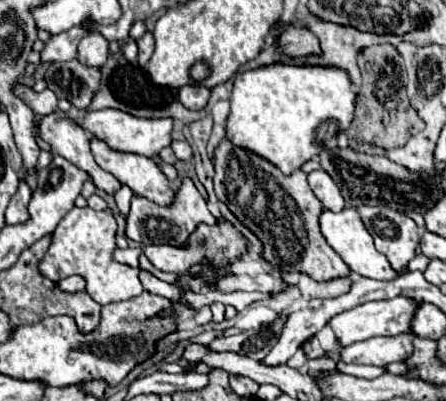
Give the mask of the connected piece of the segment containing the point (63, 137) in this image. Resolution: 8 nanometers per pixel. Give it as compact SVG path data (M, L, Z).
M60 111L46 115L40 123L40 137L50 143L50 147L54 149L54 155L64 157L66 161L70 161L72 165L76 165L78 169L86 171L92 179L92 183L96 185L96 189L102 189L108 195L114 195L116 189L122 187L122 183L110 175L108 171L104 171L92 157L90 151L90 137L88 133L78 127L72 119L68 119L66 115L62 115Z

